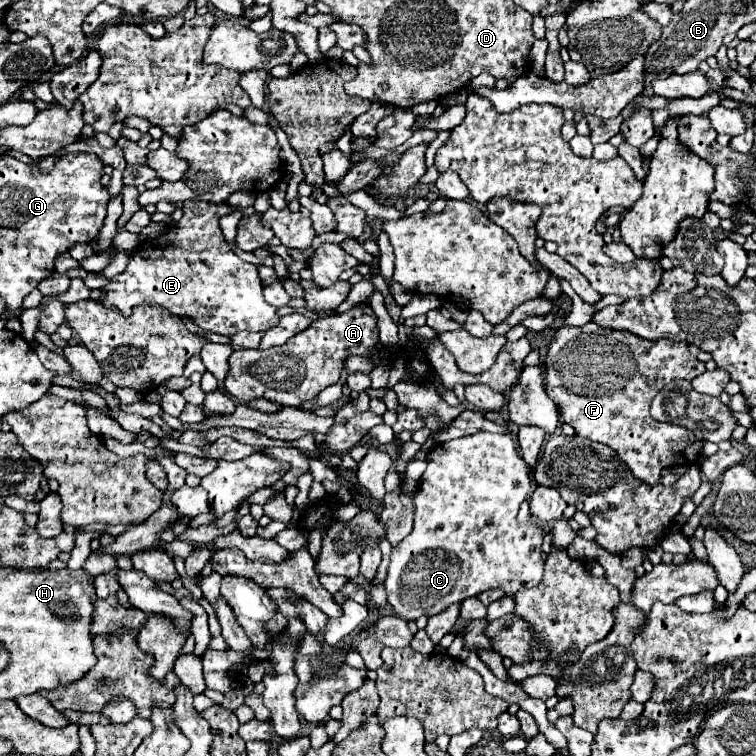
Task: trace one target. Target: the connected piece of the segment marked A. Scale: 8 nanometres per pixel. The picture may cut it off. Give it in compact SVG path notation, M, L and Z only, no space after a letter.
M369 304L351 308L347 312L317 318L309 328L295 334L281 346L269 350L235 350L229 356L229 372L225 378L225 390L237 400L251 402L255 398L265 398L281 406L299 406L313 400L323 388L335 384L341 376L343 362L347 356L371 356L379 352L383 344L379 342L377 318Z

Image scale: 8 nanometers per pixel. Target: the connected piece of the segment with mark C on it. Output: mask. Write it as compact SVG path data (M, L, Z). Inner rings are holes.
M477 432L475 436L435 444L435 448L427 454L427 470L413 492L413 530L395 548L387 569L385 590L397 616L403 620L435 616L451 604L479 596L485 590L501 588L505 594L515 594L523 588L533 588L539 584L545 568L545 556L541 550L545 530L535 522L517 520L519 506L531 490L529 474L531 468L517 454L511 434Z

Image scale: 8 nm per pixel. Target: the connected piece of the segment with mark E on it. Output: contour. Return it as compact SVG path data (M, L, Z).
M187 200L183 204L183 218L177 222L177 226L167 228L155 240L143 242L141 248L135 254L131 254L125 272L115 276L103 288L107 294L101 298L101 302L109 308L117 306L123 314L131 314L131 308L139 304L157 304L167 308L171 314L191 316L197 326L223 336L233 336L241 330L265 332L267 328L275 326L279 322L279 316L275 306L263 300L263 284L257 266L243 262L239 256L235 256L235 252L223 238L219 218L233 210L235 208L229 204L207 204L201 200Z

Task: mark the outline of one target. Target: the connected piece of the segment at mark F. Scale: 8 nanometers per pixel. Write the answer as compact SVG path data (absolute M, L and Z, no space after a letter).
M589 322L585 326L561 326L553 336L553 342L545 358L545 380L547 380L545 390L551 396L551 400L557 404L563 420L575 428L577 436L611 446L619 454L619 458L629 466L635 478L647 484L657 484L663 468L695 464L697 458L701 458L705 442L695 440L695 436L691 436L691 432L687 432L687 428L679 424L659 422L651 418L649 414L651 400L667 382L679 378L693 380L703 372L705 372L705 362L697 360L697 356L693 356L687 350L687 344L683 342L671 342L671 340L649 342L631 332L607 330Z

